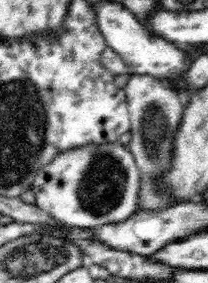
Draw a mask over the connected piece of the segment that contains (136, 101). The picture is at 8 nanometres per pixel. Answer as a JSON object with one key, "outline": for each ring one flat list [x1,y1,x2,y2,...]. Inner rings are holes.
{"outline":[[129,73,129,80,124,87,130,113,130,142,128,148,134,155,141,171,141,189,139,191,138,207,136,211,145,209,167,208,160,195,153,195,150,184,151,177,162,170,168,161,168,152,171,151,172,136,183,117,184,104,179,100,179,92,167,83,158,80,155,76,139,73]]}

